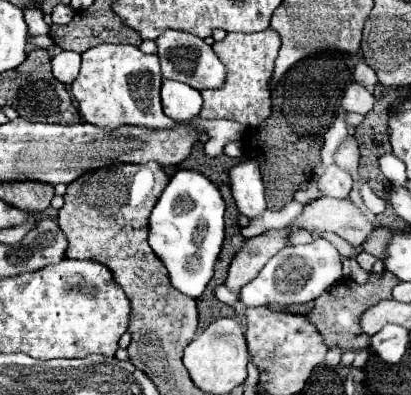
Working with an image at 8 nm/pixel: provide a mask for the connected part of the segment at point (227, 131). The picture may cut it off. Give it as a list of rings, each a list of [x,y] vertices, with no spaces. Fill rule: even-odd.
[[[195,117],[189,123],[197,123],[197,125],[203,125],[207,129],[209,141],[205,143],[205,155],[209,159],[215,159],[215,157],[221,155],[225,143],[239,141],[243,137],[243,131],[245,131],[245,127],[241,127],[235,121],[203,121],[201,117]]]

